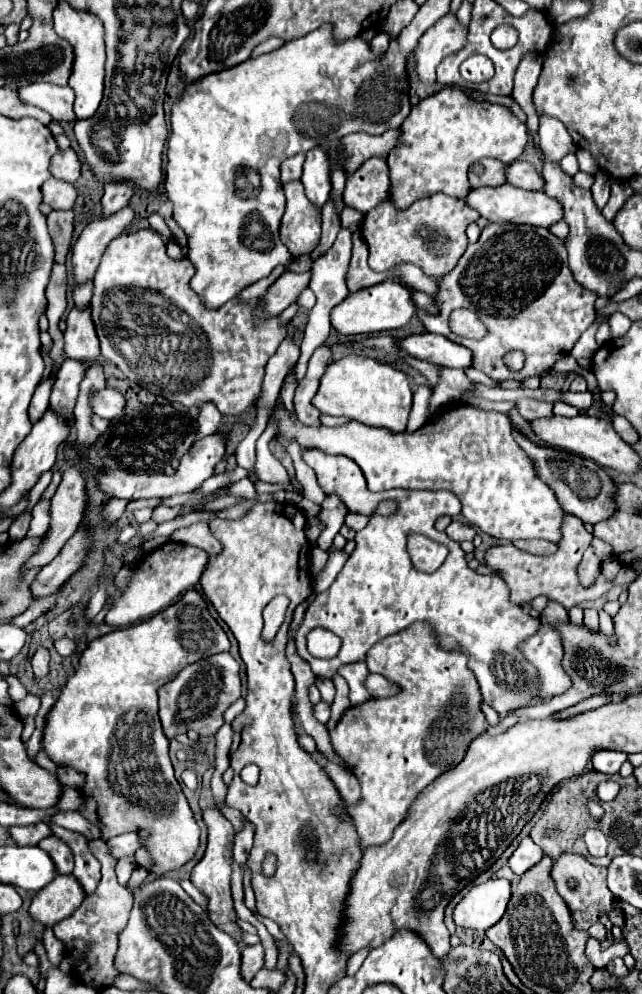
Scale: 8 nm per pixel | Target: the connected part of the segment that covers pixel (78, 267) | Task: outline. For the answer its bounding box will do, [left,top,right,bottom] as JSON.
[72,206,134,284]

